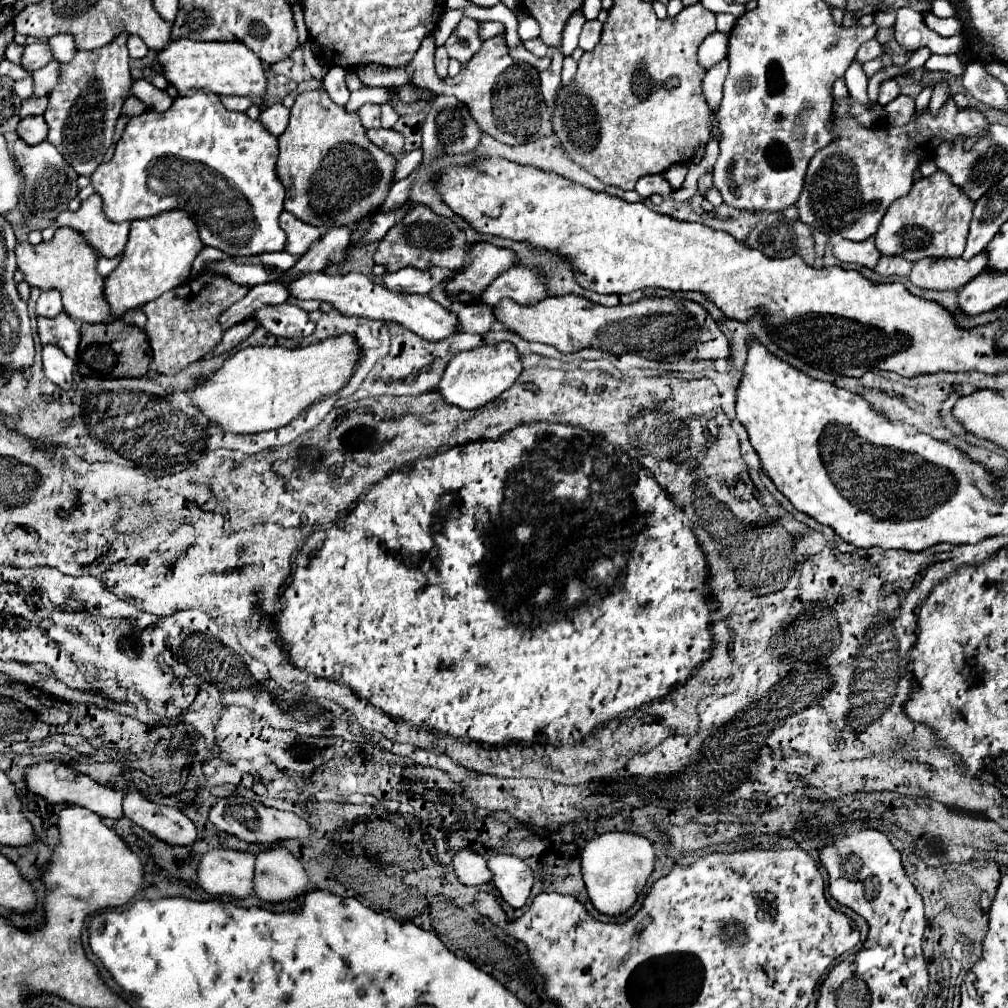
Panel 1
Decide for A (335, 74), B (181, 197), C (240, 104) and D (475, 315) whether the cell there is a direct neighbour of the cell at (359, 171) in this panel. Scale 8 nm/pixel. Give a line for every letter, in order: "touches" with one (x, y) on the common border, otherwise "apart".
A: touches (332, 99)
B: touches (278, 176)
C: apart
D: apart

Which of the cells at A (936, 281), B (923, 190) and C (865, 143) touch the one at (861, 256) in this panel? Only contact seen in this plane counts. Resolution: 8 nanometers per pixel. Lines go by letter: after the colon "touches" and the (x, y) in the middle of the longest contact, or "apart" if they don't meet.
A: apart
B: touches (876, 247)
C: touches (854, 240)

